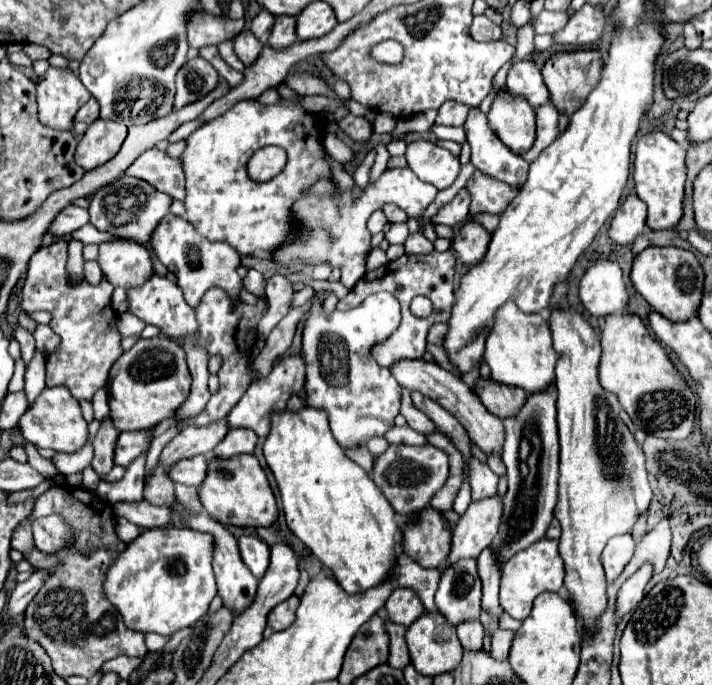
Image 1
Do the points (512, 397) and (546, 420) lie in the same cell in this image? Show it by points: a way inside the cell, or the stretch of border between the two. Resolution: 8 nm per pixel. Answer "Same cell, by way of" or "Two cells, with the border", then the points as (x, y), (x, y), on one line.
Two cells, with the border (503, 419), (511, 418), (513, 415), (516, 415), (520, 411), (520, 408), (522, 408), (524, 402), (526, 402), (527, 393)

